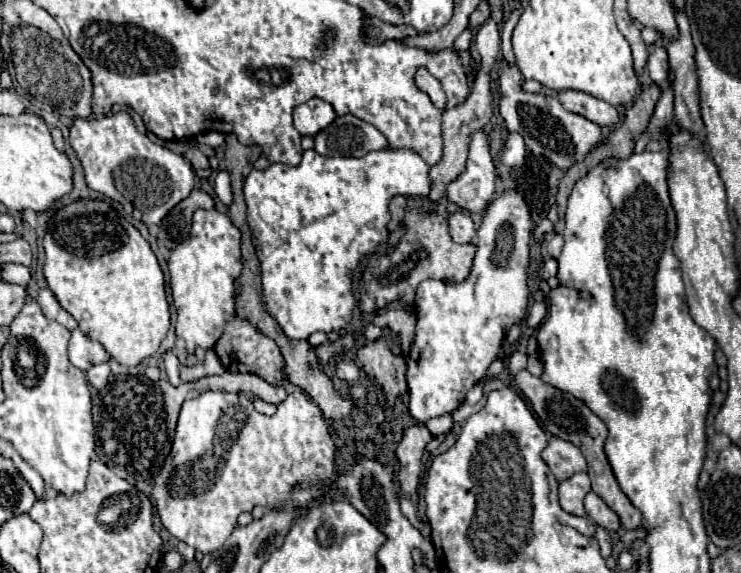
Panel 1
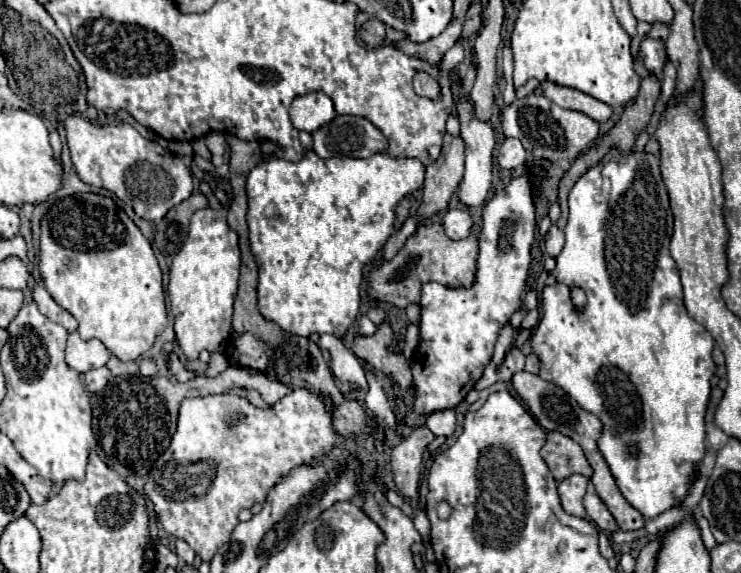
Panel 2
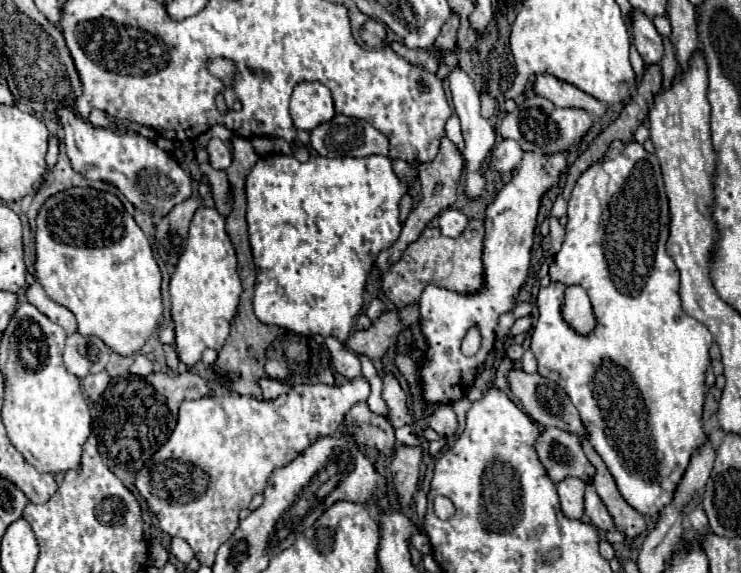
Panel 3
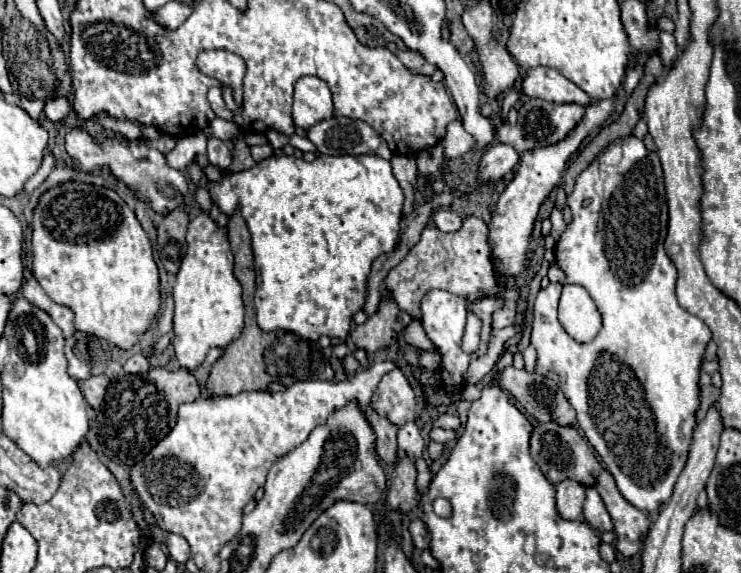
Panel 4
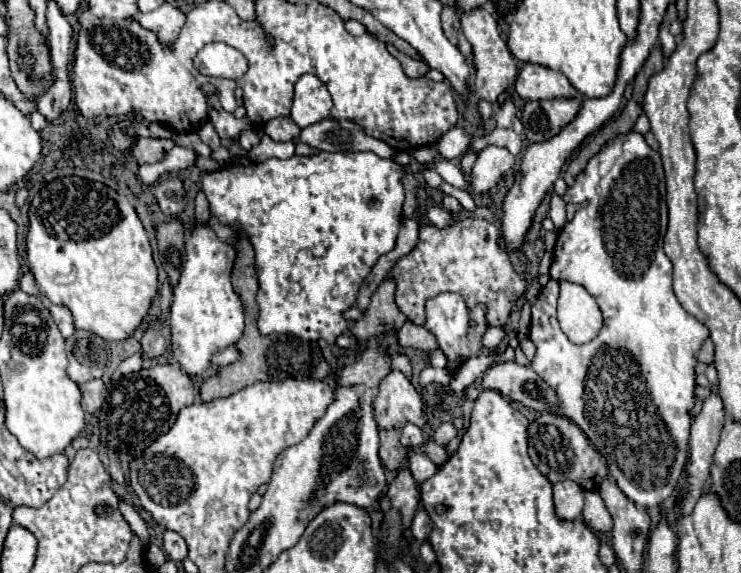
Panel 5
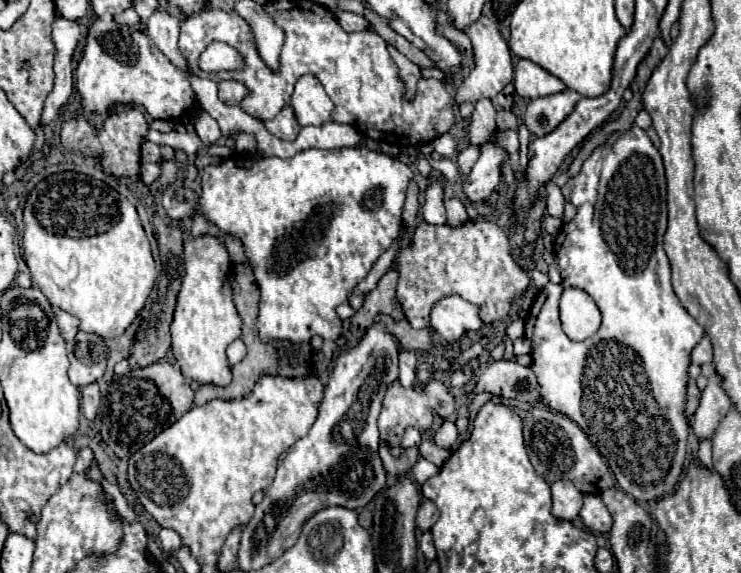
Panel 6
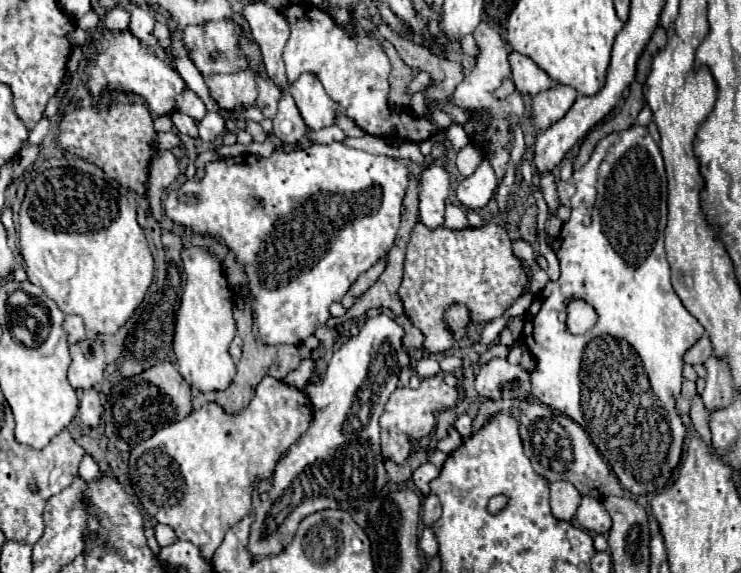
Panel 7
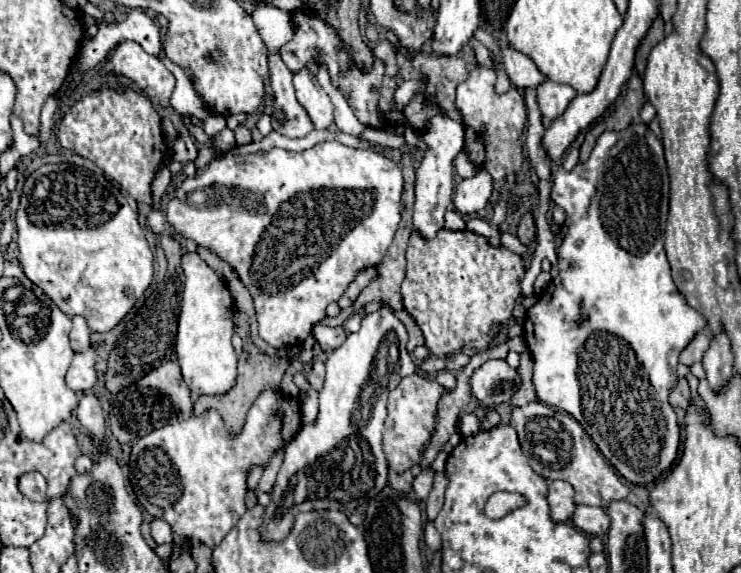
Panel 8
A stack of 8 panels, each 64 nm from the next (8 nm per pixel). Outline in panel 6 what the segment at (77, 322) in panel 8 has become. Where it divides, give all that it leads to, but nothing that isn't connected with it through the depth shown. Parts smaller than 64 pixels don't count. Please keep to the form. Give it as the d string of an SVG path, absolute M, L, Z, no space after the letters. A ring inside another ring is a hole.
M56 310L56 318L58 318L58 326L60 326L64 340L72 340L78 334L78 324L80 324L78 318L64 310Z

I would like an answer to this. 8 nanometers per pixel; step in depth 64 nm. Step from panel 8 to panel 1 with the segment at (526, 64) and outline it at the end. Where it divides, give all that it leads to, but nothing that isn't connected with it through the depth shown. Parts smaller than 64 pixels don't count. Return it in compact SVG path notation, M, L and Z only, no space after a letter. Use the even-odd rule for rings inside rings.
M562 90L556 94L556 98L566 110L588 118L588 120L596 122L598 126L610 126L610 124L618 122L618 112L614 106L610 106L604 100L598 100L586 92Z

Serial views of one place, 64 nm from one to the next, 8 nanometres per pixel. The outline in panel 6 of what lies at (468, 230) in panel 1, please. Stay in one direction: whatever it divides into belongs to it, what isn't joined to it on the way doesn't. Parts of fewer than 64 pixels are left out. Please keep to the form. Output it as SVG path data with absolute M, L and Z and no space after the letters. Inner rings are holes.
M432 176L430 184L424 192L422 216L428 224L446 224L446 210L444 210L444 180L440 176Z

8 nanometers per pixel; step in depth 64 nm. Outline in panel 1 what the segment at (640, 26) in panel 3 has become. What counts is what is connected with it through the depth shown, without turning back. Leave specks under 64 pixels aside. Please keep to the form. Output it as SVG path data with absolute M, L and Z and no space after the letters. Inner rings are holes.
M650 44L646 70L648 70L652 82L658 84L660 88L664 88L664 84L668 84L668 70L670 70L670 66L668 66L668 54L666 54L664 46Z

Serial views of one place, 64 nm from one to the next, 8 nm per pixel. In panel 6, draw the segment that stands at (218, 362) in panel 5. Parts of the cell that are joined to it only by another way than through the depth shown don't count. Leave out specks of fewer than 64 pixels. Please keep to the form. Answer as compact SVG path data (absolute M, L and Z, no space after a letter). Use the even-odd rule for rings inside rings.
M240 338L236 339L228 346L226 350L226 355L230 366L235 365L244 358L244 356L246 355L246 348Z

